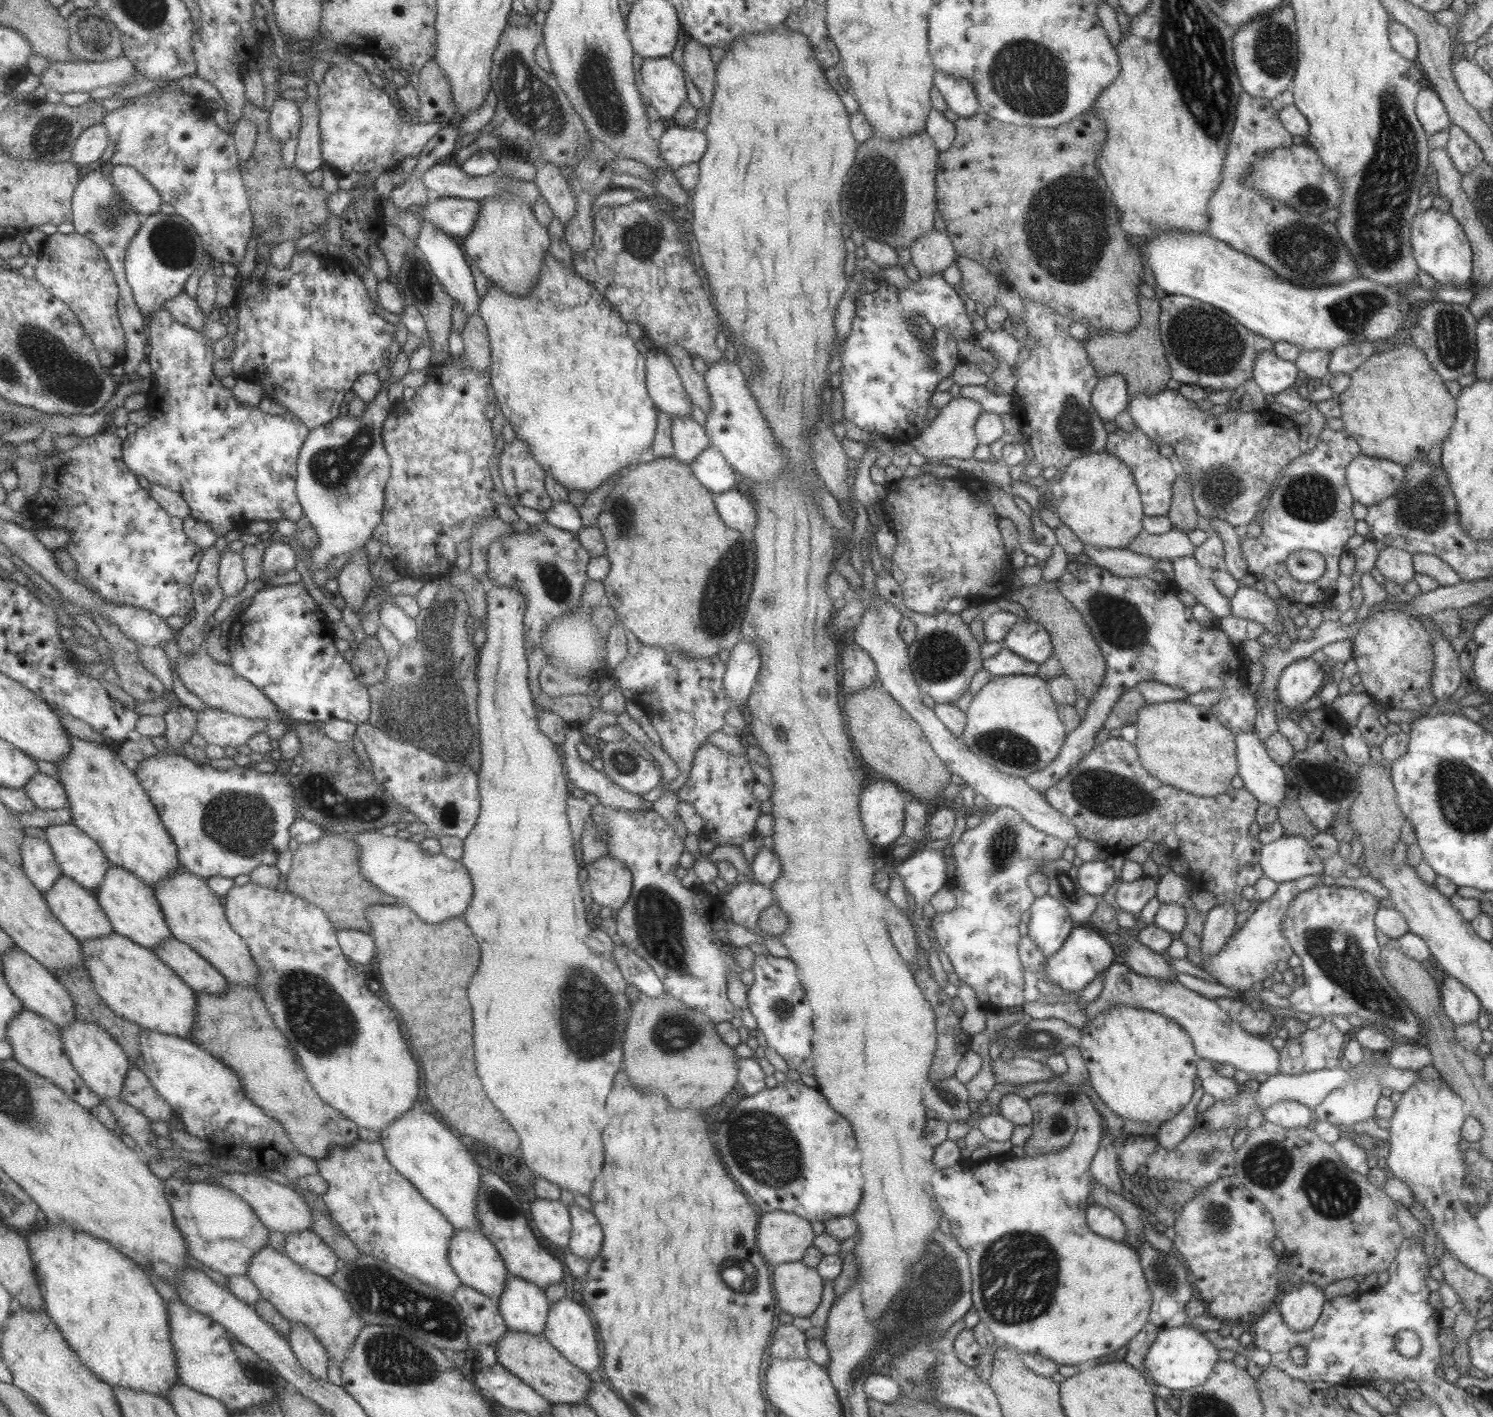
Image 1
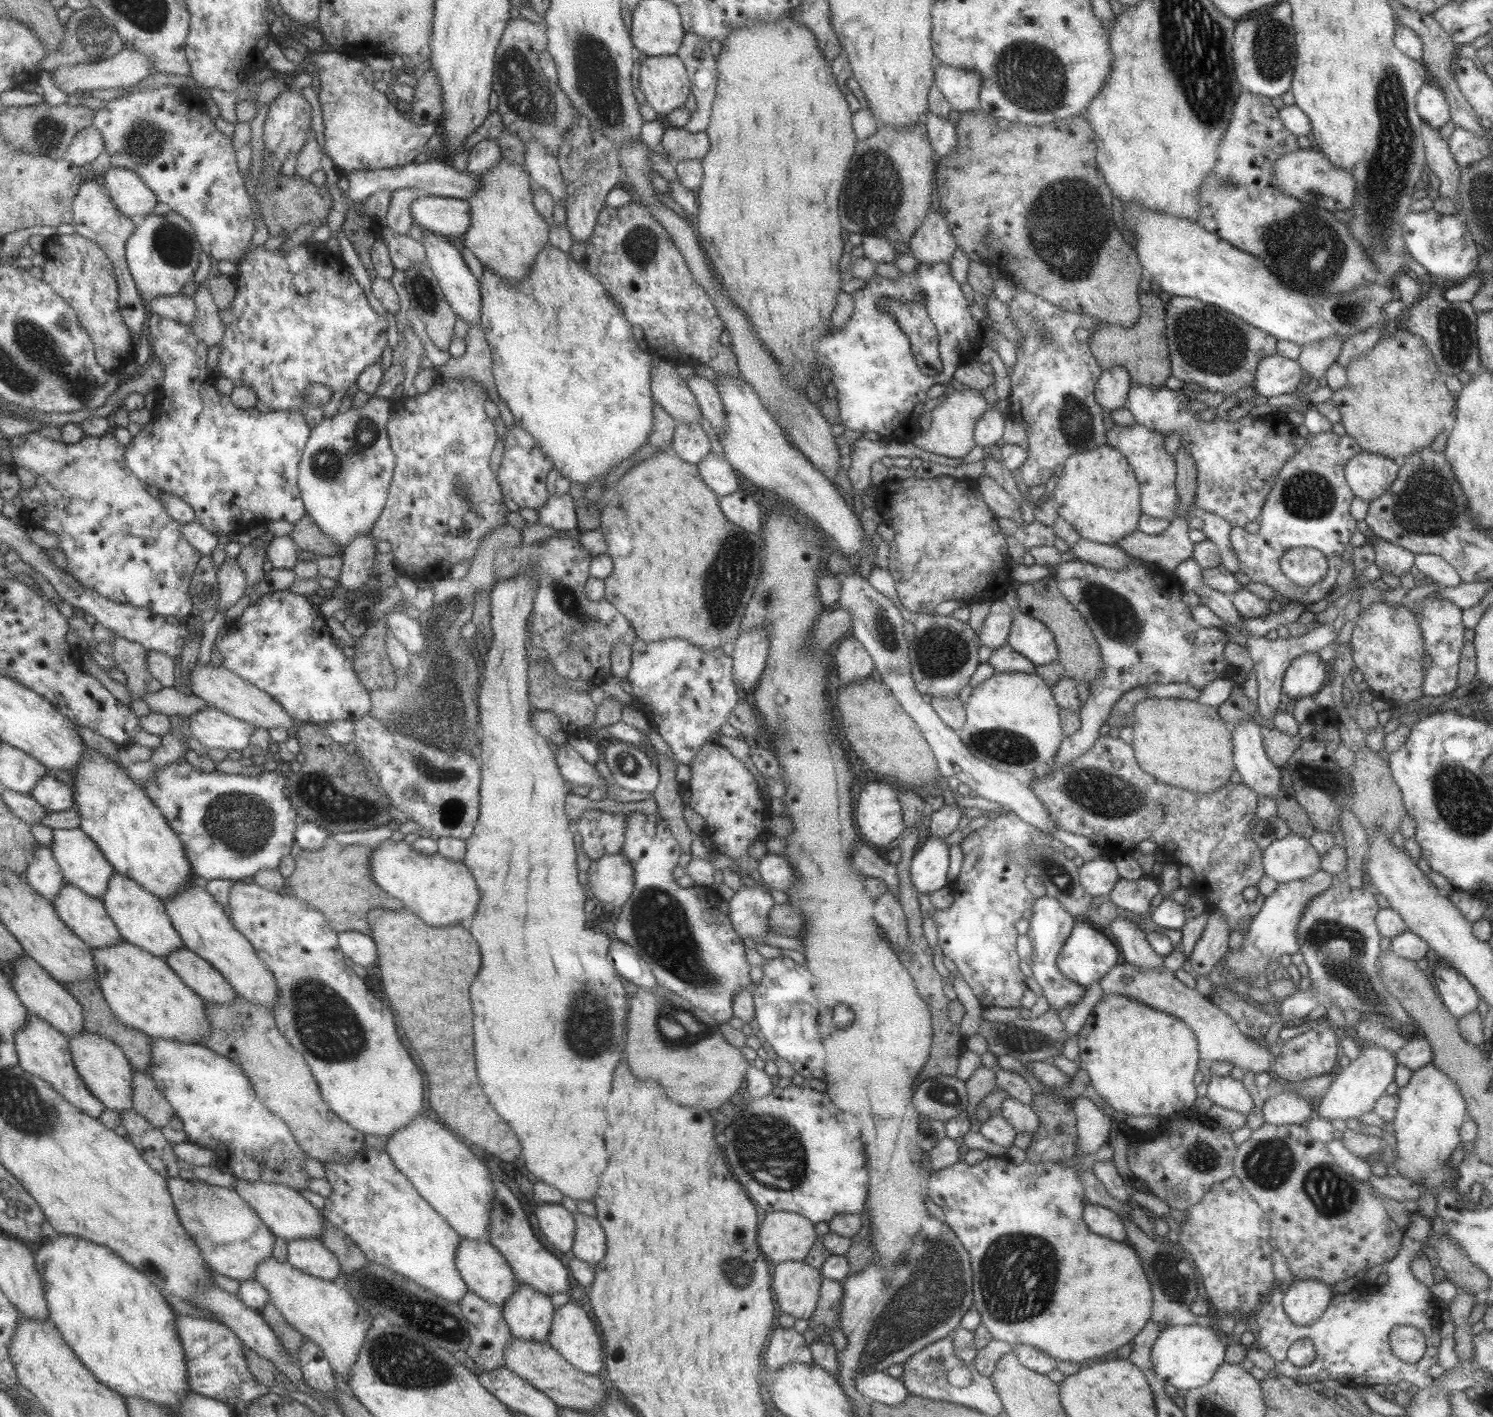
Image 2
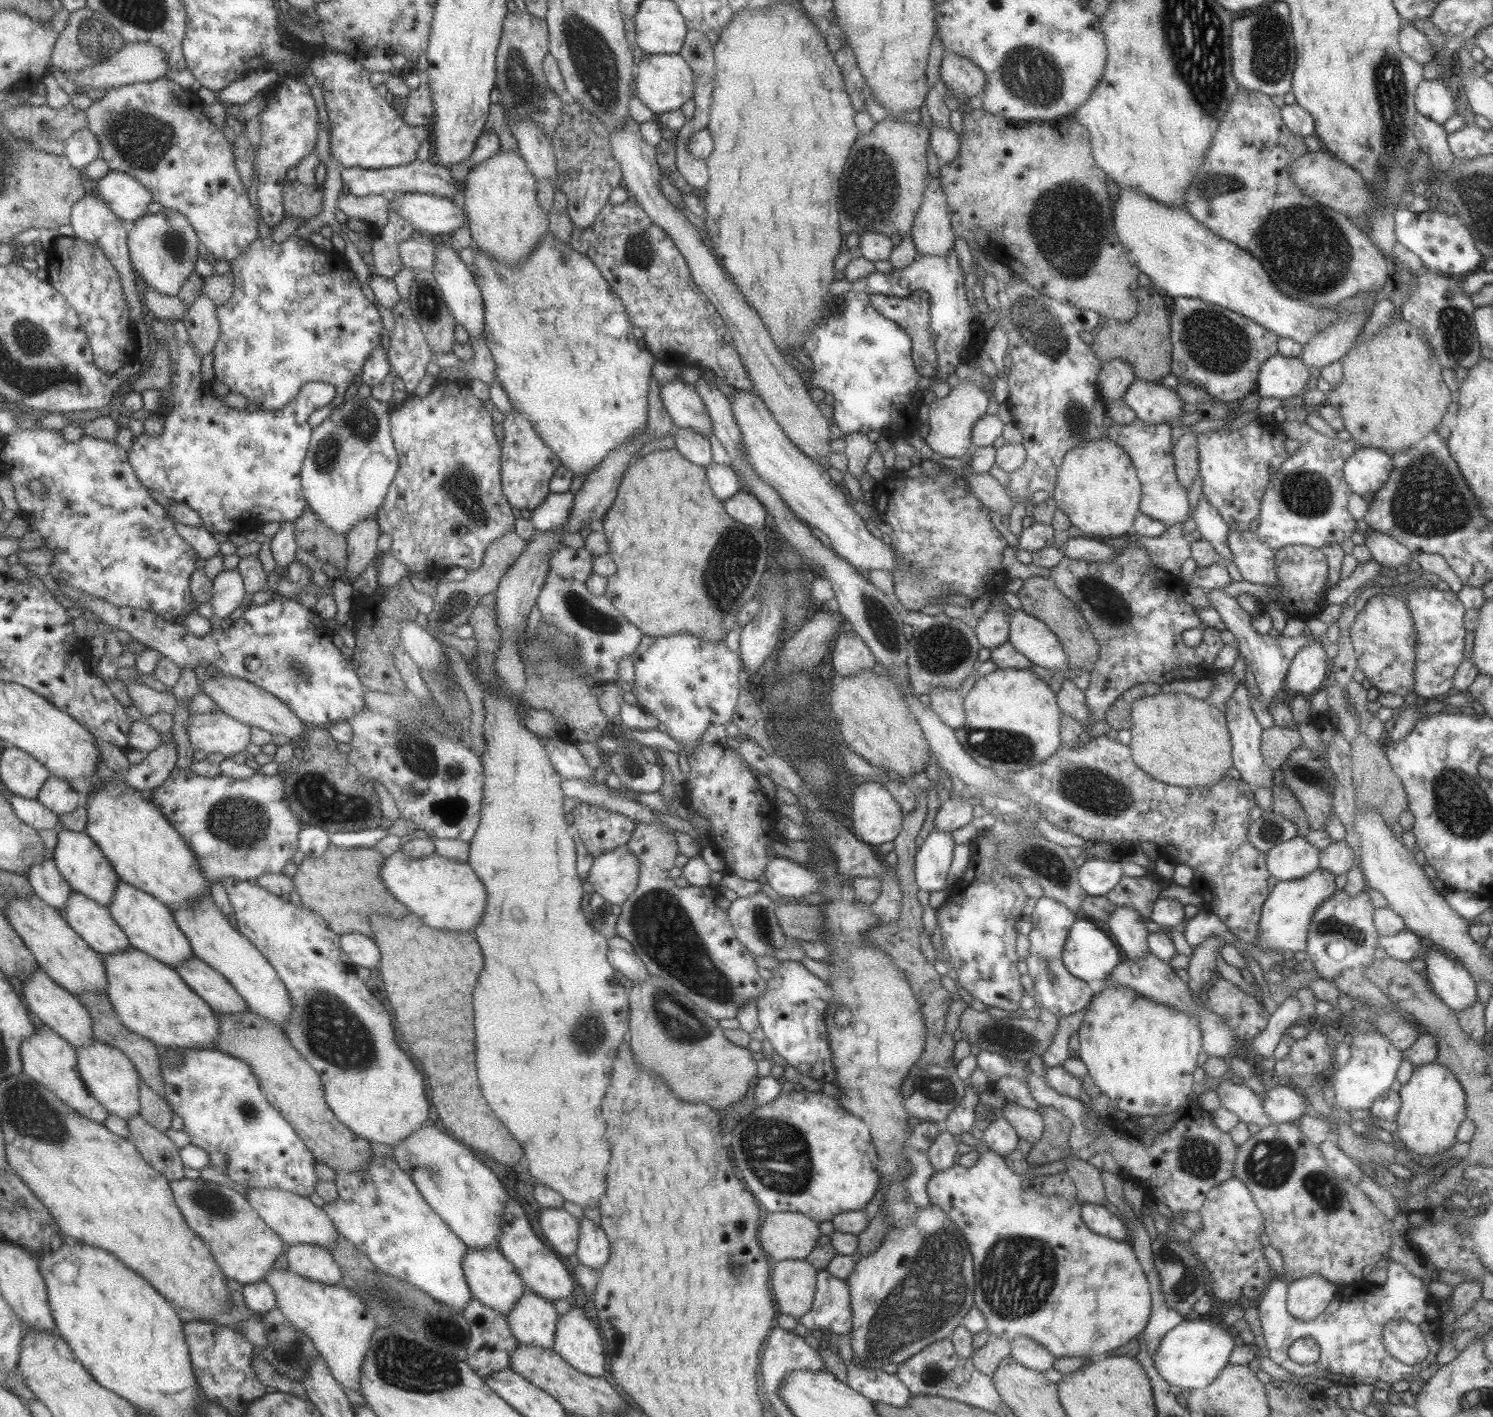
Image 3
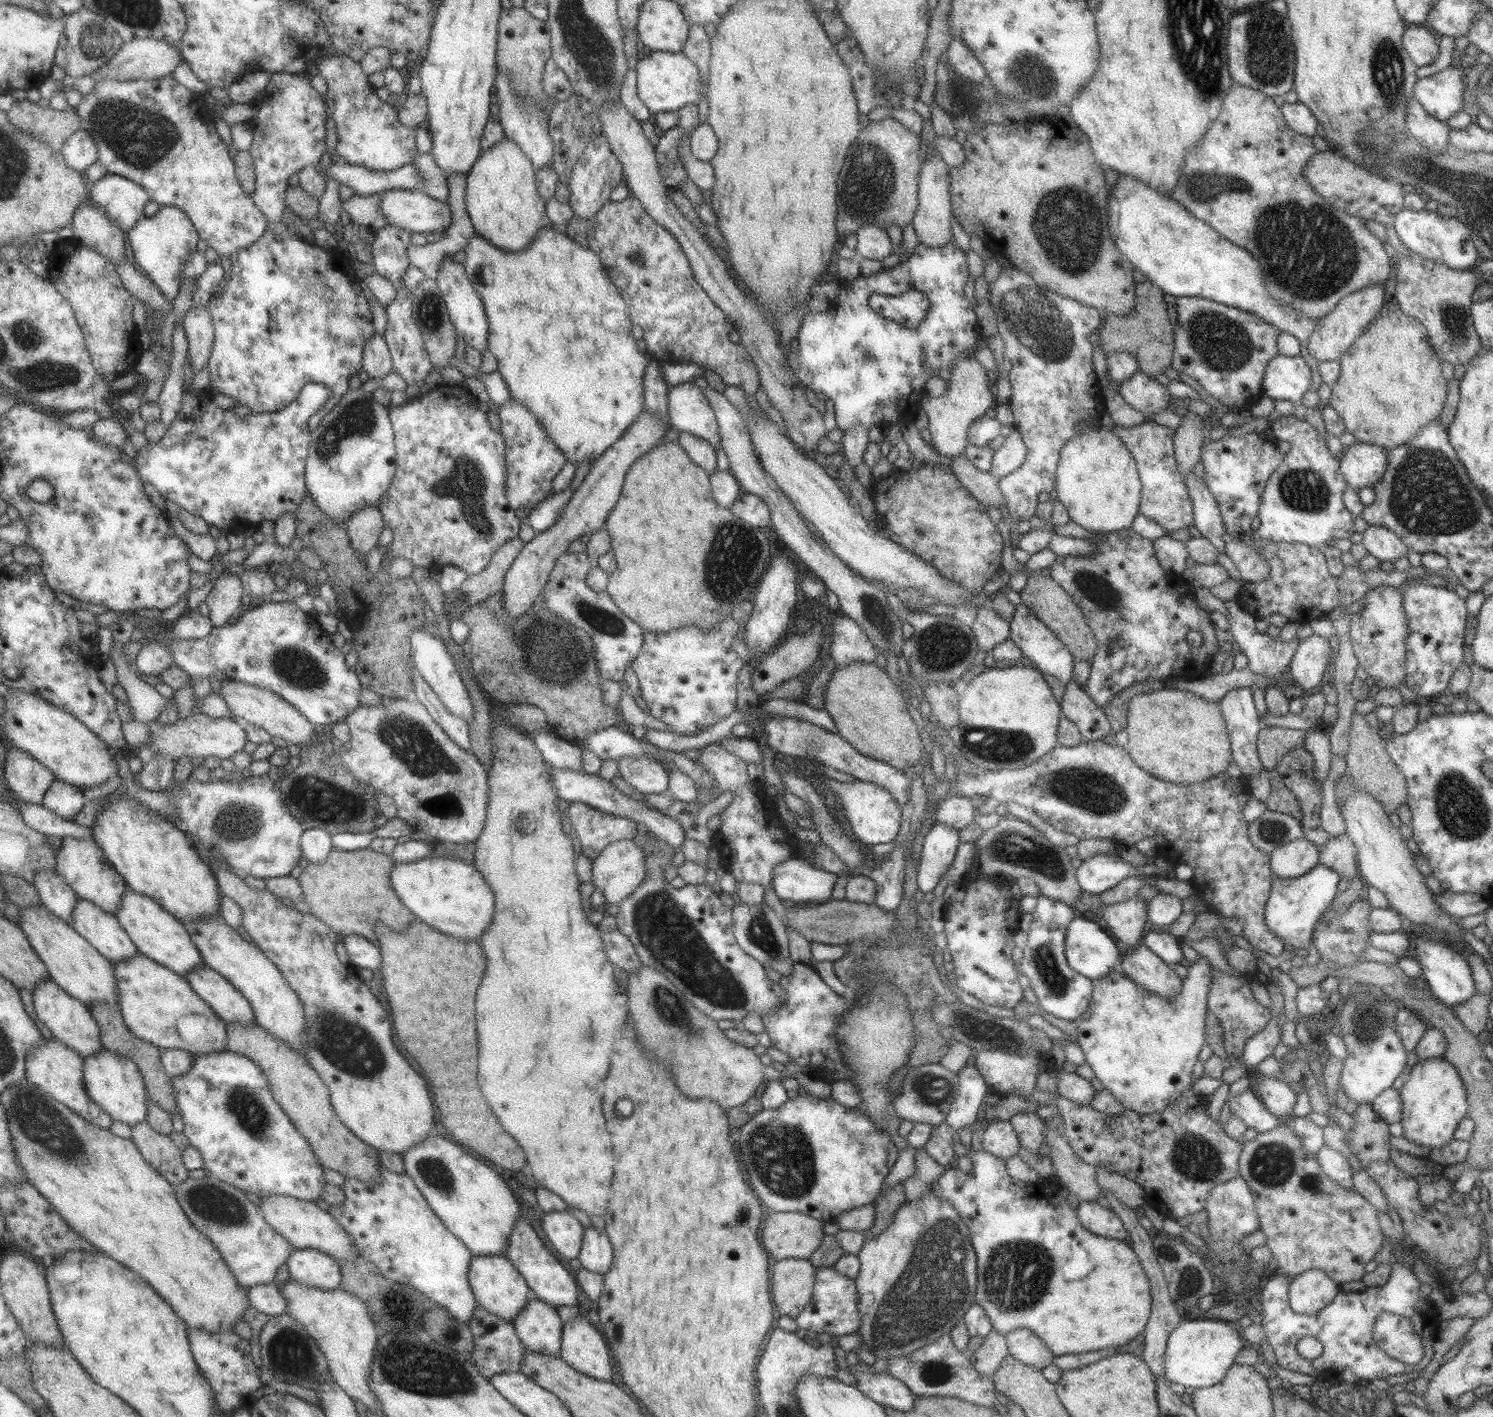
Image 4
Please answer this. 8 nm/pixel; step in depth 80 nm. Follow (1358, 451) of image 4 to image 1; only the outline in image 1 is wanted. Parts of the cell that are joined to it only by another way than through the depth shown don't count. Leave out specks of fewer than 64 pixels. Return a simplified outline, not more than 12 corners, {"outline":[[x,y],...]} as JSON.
{"outline":[[1360,453],[1345,471],[1354,502],[1392,496],[1405,466]]}

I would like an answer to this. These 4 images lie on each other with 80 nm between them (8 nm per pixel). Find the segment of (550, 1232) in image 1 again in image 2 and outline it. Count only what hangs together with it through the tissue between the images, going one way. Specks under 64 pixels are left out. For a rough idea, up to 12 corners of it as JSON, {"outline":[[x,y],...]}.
{"outline":[[557,1203],[537,1204],[534,1213],[547,1242],[570,1250],[572,1213]]}

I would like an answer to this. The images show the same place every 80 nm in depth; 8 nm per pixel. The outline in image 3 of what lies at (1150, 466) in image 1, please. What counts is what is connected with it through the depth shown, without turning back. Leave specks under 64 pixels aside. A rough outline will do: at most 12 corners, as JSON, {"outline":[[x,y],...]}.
{"outline":[[1138,419],[1105,437],[1131,459],[1139,510],[1167,527],[1189,520],[1171,427]]}

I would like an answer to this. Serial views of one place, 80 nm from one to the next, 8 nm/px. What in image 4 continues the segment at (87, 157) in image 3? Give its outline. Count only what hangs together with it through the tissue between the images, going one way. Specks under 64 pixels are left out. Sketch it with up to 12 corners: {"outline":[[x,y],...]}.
{"outline":[[79,129],[62,148],[71,168],[100,160],[93,135]]}

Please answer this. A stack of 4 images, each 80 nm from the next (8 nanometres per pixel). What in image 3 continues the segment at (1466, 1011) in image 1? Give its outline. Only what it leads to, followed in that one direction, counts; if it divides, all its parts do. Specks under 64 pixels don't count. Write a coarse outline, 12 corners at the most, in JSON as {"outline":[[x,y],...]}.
{"outline":[[1423,948],[1423,976],[1457,1014],[1476,1002],[1474,978],[1458,960]]}

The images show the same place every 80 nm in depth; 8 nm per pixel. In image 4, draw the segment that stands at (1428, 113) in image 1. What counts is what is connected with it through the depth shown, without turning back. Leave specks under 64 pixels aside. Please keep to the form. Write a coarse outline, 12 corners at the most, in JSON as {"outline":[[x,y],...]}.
{"outline":[[1462,67],[1416,79],[1414,99],[1446,120],[1462,110]]}

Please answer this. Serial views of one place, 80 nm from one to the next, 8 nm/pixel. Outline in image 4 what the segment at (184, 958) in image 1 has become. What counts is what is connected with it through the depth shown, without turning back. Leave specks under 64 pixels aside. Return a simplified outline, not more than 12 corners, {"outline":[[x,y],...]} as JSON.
{"outline":[[201,965],[190,987],[225,1022],[254,1021],[250,1002]]}

